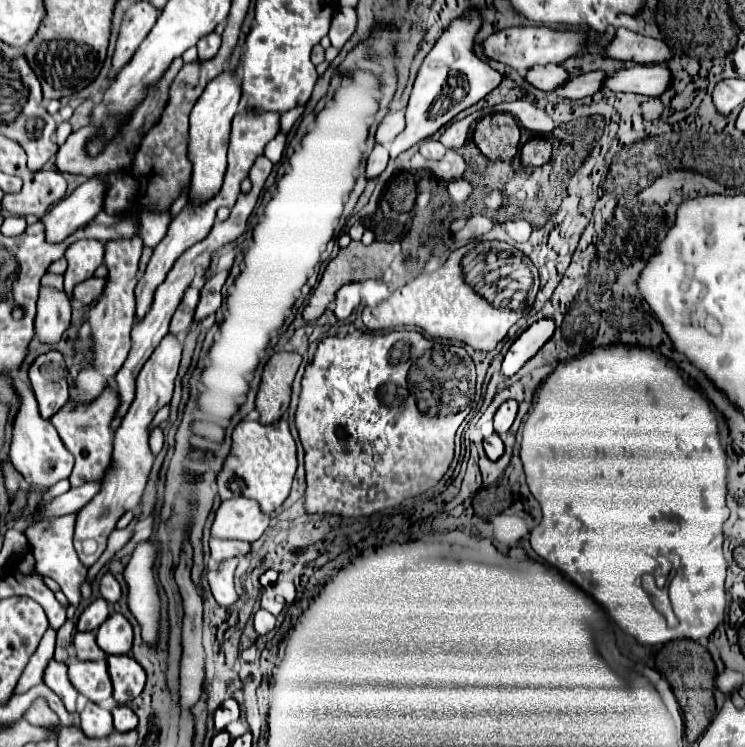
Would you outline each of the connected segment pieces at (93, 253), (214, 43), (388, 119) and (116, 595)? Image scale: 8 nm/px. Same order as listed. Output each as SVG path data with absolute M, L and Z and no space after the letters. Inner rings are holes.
M83 240L83 242L75 242L73 246L69 246L65 258L69 262L65 276L65 292L71 296L73 288L81 282L85 282L87 278L91 278L95 274L95 270L103 264L103 256L105 256L105 246L101 242L91 242L91 240Z
M211 32L207 38L201 38L201 40L197 42L199 60L211 60L211 58L215 58L219 46L221 46L221 36L215 34L215 32Z
M395 110L395 112L389 112L377 126L377 132L375 132L375 144L389 144L395 140L395 136L405 128L405 122L403 122L403 110Z
M105 572L101 582L99 582L99 590L101 590L101 596L107 598L107 602L113 606L119 598L121 598L121 584L117 582L115 574L113 572Z

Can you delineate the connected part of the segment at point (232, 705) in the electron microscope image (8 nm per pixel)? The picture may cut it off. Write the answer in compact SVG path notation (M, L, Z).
M229 698L215 710L215 728L225 730L225 726L237 718L239 718L239 704L233 698Z

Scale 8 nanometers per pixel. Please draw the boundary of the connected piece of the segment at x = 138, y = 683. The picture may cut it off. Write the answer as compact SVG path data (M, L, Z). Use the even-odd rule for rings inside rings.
M109 666L109 676L117 704L129 704L143 692L145 670L141 666Z

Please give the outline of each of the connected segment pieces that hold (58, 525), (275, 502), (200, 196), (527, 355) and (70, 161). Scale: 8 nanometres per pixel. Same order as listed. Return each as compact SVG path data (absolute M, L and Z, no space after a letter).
M67 514L67 516L55 518L51 524L39 522L39 524L29 526L25 530L25 536L29 538L29 544L33 548L35 570L47 578L53 578L61 586L69 604L79 606L81 604L81 584L85 582L87 568L81 564L73 548L73 526L75 526L75 514Z
M243 420L233 432L233 448L225 460L223 472L217 476L219 496L223 500L233 496L247 496L259 502L265 514L275 512L287 500L291 492L291 482L297 470L297 448L291 436L289 424L279 420L275 424L261 424L253 420Z
M225 70L215 80L211 80L197 100L197 104L191 110L191 132L189 132L189 154L193 162L191 172L191 194L189 202L201 204L211 194L215 194L223 182L223 174L227 168L227 146L231 138L231 120L239 108L241 100L241 80L237 76L237 70Z
M539 320L535 324L531 324L509 348L509 352L505 354L505 360L501 364L501 376L511 378L515 376L535 354L537 350L551 338L551 332L555 330L555 322L547 320Z
M85 126L77 132L73 132L65 144L59 146L57 152L57 160L55 166L59 172L73 172L73 174L83 174L83 176L91 176L97 172L95 166L95 158L83 158L83 142L87 140L87 134L91 134L91 126Z

